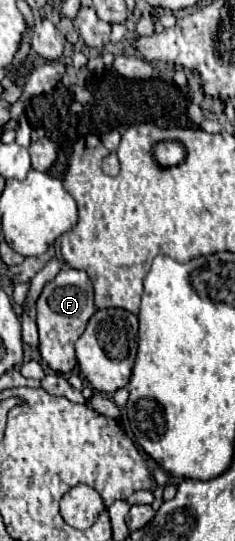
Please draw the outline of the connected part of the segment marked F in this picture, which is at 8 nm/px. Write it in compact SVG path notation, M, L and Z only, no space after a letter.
M62 269L40 293L36 299L36 323L40 333L40 355L44 363L56 373L70 373L76 365L74 341L84 333L86 323L96 313L94 307L94 291L92 281L84 271L78 269Z

